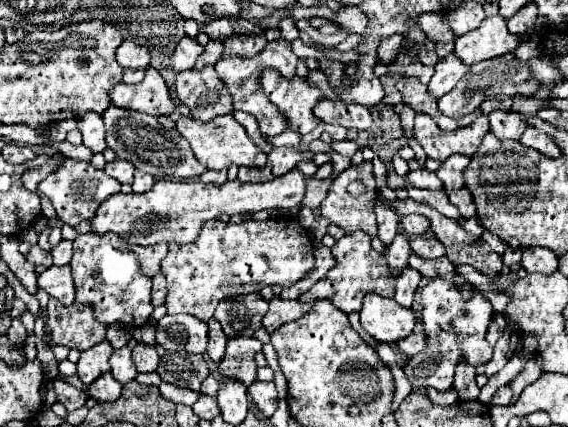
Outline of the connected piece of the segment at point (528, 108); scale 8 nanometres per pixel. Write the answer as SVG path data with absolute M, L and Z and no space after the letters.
M515 97L511 109L513 109L513 111L519 111L519 113L535 115L539 109L549 107L549 105L551 105L549 101L533 101L533 99L529 99L529 97Z

